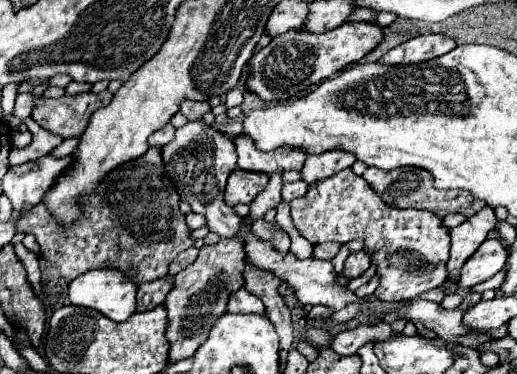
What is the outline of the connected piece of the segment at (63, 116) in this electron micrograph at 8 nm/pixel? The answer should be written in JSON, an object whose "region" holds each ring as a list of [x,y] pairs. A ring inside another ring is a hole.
{"region":[[[108,90],[100,94],[78,94],[78,96],[62,96],[56,100],[36,98],[32,118],[44,130],[62,136],[62,138],[78,138],[88,124],[88,118],[94,110],[106,106],[112,100]]]}

